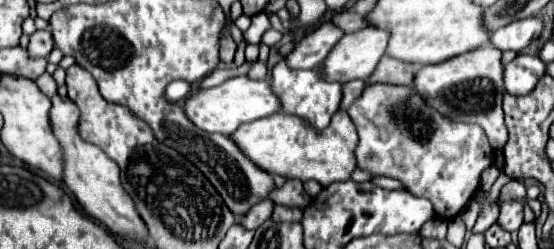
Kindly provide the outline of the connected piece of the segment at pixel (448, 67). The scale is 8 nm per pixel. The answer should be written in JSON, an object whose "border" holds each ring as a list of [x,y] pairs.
{"border":[[[483,46],[473,52],[449,58],[447,62],[441,64],[421,66],[415,74],[415,90],[419,90],[419,94],[427,100],[429,106],[437,108],[443,116],[449,116],[457,122],[479,124],[485,130],[495,152],[503,150],[509,136],[501,110],[501,100],[505,94],[503,88],[505,66],[501,62],[501,56],[503,56],[501,50],[493,46]]]}

